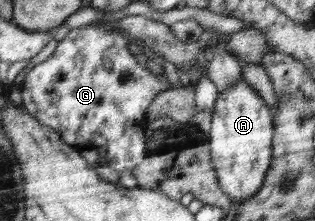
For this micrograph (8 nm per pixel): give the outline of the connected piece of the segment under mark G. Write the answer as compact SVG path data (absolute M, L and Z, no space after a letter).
M86 25L74 28L57 44L52 56L25 75L20 87L22 106L30 115L57 131L69 146L80 150L107 146L111 165L119 174L131 172L147 157L147 108L159 92L171 89L169 81L165 84L158 76L141 68L129 51L131 40L129 34L109 27Z

